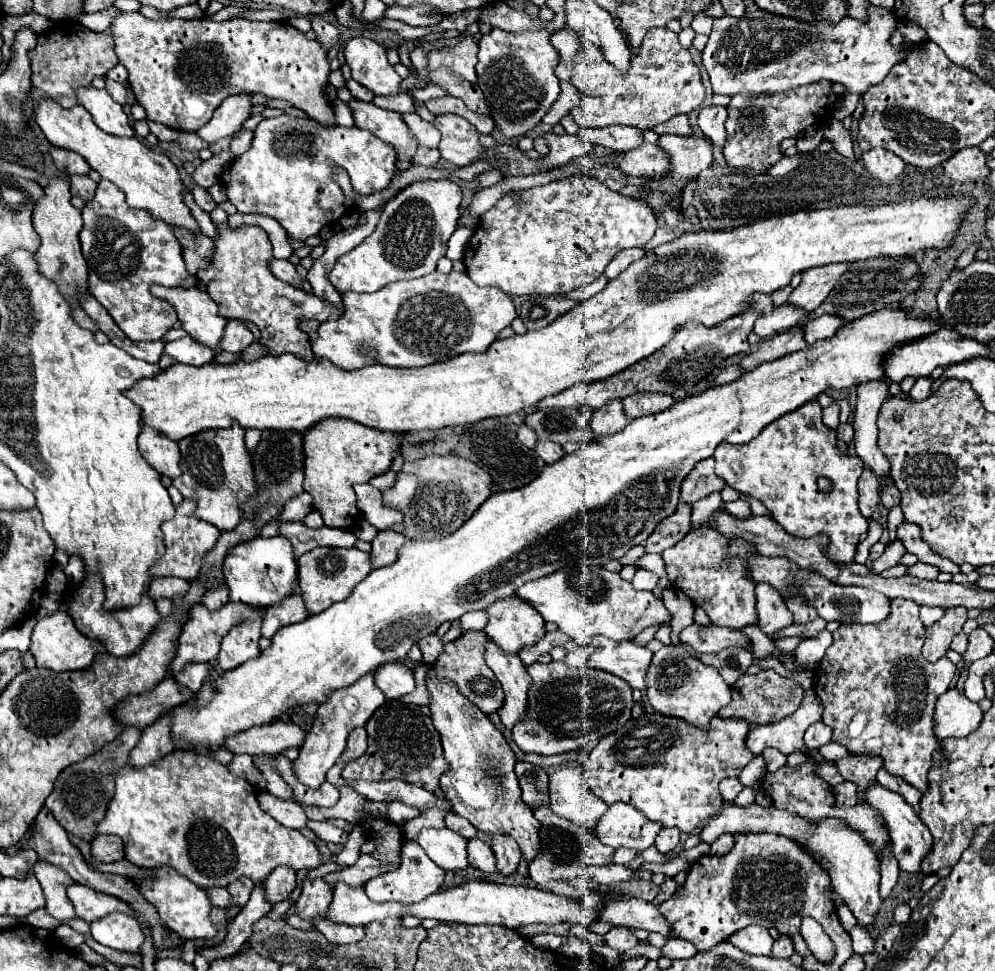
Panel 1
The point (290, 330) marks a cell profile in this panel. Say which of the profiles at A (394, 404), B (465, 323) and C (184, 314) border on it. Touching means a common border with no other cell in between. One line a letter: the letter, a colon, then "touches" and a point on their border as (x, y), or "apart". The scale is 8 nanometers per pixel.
A: touches (292, 354)
B: touches (332, 319)
C: touches (217, 305)

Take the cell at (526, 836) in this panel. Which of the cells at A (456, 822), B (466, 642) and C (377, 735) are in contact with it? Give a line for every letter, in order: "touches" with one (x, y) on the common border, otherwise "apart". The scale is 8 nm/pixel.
A: touches (465, 818)
B: touches (458, 691)
C: touches (442, 749)

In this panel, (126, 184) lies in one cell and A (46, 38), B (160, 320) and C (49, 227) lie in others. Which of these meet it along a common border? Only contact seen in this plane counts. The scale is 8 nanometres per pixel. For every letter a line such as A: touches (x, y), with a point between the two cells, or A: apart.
A: touches (59, 103)
B: touches (134, 206)
C: apart

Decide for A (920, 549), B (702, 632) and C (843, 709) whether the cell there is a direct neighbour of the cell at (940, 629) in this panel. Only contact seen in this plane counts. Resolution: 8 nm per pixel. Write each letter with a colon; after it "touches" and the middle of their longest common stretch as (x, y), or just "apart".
A: apart
B: apart
C: touches (922, 648)

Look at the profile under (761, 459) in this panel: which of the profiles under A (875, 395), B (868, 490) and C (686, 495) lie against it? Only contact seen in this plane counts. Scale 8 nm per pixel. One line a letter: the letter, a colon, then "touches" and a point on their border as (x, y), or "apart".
A: touches (861, 459)
B: touches (858, 495)
C: touches (715, 472)

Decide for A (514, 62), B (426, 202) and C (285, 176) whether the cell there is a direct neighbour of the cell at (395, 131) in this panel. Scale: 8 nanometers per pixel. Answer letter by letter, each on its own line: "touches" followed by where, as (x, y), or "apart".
A: apart
B: apart
C: touches (378, 138)

